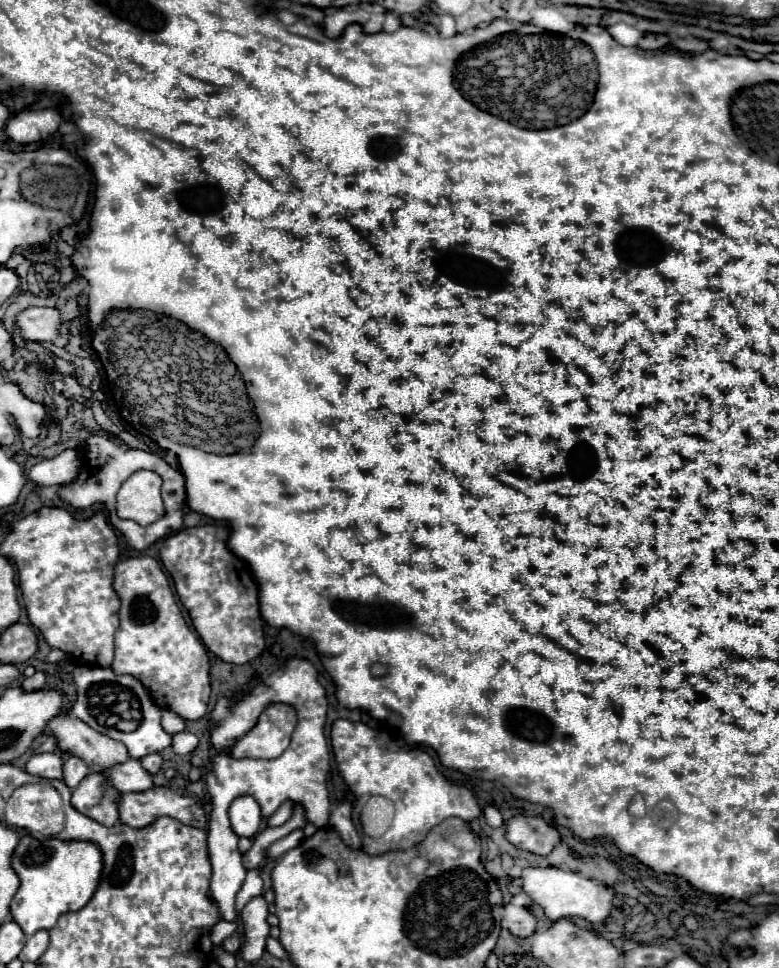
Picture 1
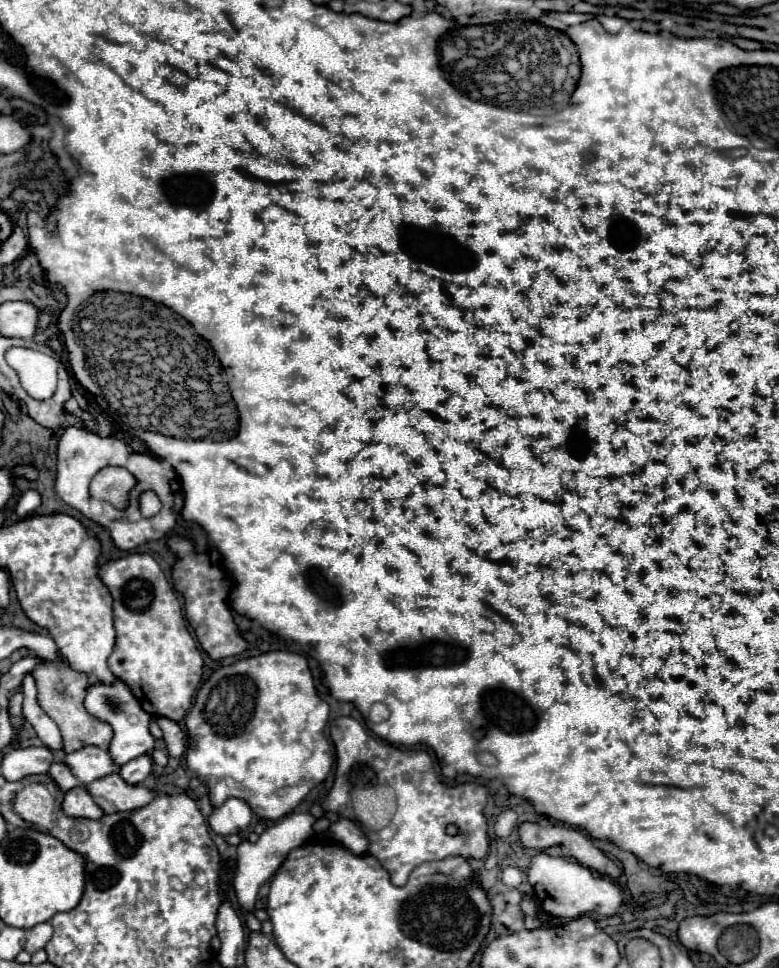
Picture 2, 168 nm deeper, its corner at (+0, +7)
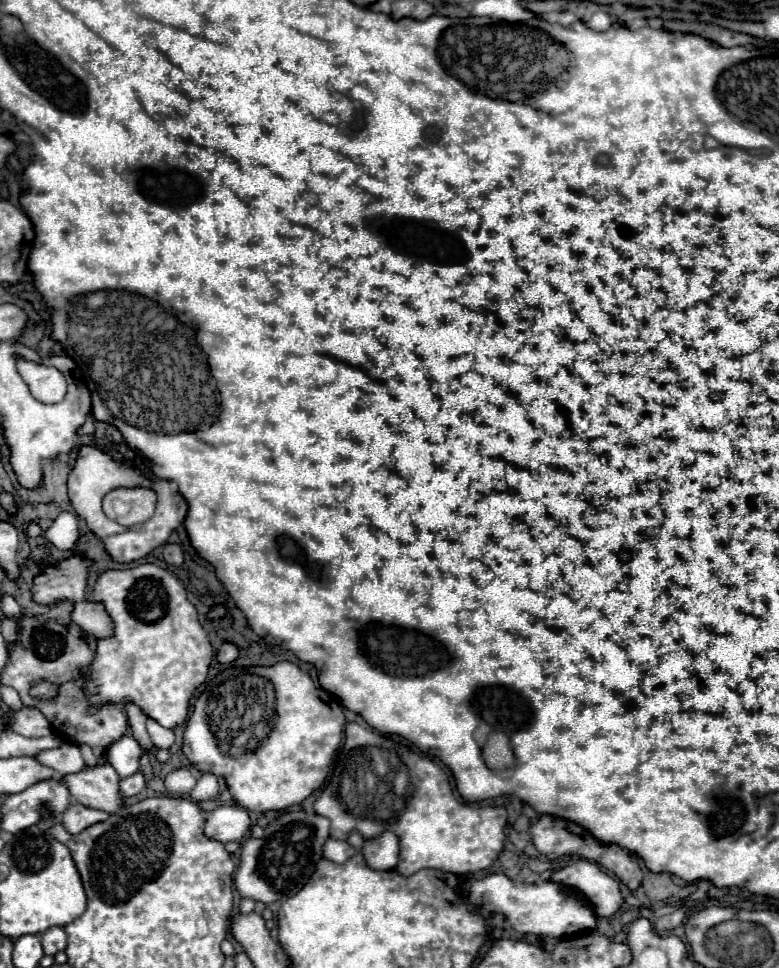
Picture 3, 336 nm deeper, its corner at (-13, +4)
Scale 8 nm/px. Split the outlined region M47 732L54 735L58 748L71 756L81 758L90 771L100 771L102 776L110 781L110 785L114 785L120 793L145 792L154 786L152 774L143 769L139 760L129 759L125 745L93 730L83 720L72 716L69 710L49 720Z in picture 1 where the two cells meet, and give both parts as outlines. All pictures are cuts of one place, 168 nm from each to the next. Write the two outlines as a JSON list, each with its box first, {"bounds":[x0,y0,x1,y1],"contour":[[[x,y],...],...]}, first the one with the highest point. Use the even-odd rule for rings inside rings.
[{"bounds":[47,710,129,772],"contour":[[[69,710],[49,720],[47,732],[54,735],[58,748],[71,756],[81,758],[87,764],[87,767],[90,768],[90,771],[93,772],[100,771],[103,768],[114,767],[114,764],[122,764],[129,759],[125,745],[93,730],[83,720],[72,716]]]},{"bounds":[100,759,154,792],"contour":[[[128,759],[122,764],[100,770],[110,785],[123,792],[145,792],[154,786],[152,774],[145,771],[139,760]]]}]

